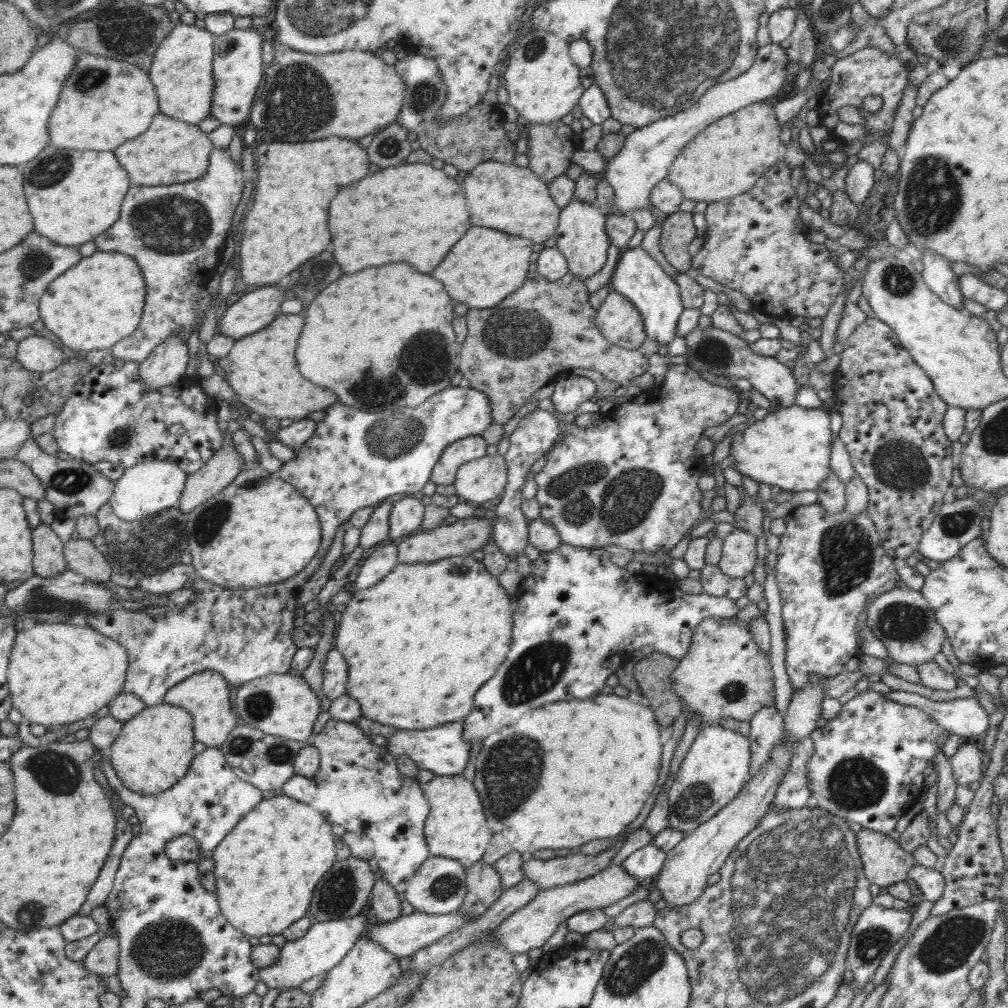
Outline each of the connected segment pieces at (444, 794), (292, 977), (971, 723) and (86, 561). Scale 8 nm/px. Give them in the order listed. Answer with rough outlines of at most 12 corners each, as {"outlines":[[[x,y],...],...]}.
{"outlines":[[[420,783],[431,855],[481,860],[492,838],[474,783]],[[361,913],[312,922],[259,969],[268,988],[298,988],[334,968],[367,928]],[[904,691],[885,696],[920,708],[964,740],[987,732],[990,714],[976,697],[932,702]],[[91,539],[68,540],[68,569],[110,583],[112,567]]]}

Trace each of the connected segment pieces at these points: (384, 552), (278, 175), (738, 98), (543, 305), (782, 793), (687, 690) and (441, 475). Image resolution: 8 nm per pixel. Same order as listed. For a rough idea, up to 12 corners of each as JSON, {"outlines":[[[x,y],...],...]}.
{"outlines":[[[394,544],[374,550],[362,563],[355,588],[372,588],[398,564]],[[357,141],[254,148],[240,276],[278,283],[328,248],[326,208],[366,176]],[[780,43],[688,110],[628,134],[608,161],[606,216],[647,208],[696,134],[776,97],[792,77]],[[529,272],[469,308],[464,384],[506,424],[574,368],[627,385],[649,363],[610,344],[585,282]],[[804,738],[768,811],[812,804],[808,764],[814,741]],[[737,617],[696,626],[670,678],[702,716],[775,706],[770,660]],[[482,435],[452,442],[440,454],[430,480],[454,484],[458,468],[486,456]]]}

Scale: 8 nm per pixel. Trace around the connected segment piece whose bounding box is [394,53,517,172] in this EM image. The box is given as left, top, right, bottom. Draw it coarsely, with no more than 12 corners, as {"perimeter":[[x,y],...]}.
{"perimeter":[[433,57],[394,68],[398,124],[433,159],[468,172],[517,152],[498,105],[438,122],[447,86]]}

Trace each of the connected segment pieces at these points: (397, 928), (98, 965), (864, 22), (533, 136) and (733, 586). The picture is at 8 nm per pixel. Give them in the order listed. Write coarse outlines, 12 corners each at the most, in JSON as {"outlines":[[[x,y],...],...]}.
{"outlines":[[[415,910],[368,929],[400,959],[464,925],[457,911]],[[105,934],[83,958],[100,977],[118,972],[119,942]],[[862,3],[850,4],[858,34],[844,50],[840,59],[866,47],[878,47],[892,58],[898,46],[884,34],[878,18]],[[562,119],[530,123],[529,168],[546,184],[565,175],[581,133]],[[705,563],[700,584],[711,597],[737,602],[747,595],[743,578],[724,574],[718,565]]]}

